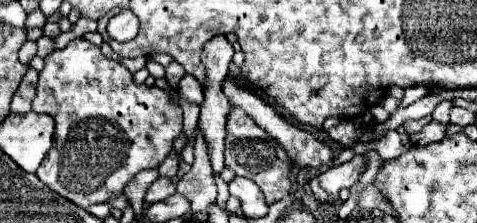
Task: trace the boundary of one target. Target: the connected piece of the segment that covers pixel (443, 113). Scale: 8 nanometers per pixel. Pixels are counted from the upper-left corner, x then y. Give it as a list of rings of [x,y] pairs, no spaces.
[[[442,101],[442,103],[434,109],[432,117],[434,117],[436,121],[440,121],[440,123],[448,123],[448,121],[450,121],[450,109],[452,109],[452,107],[454,107],[452,101]]]

